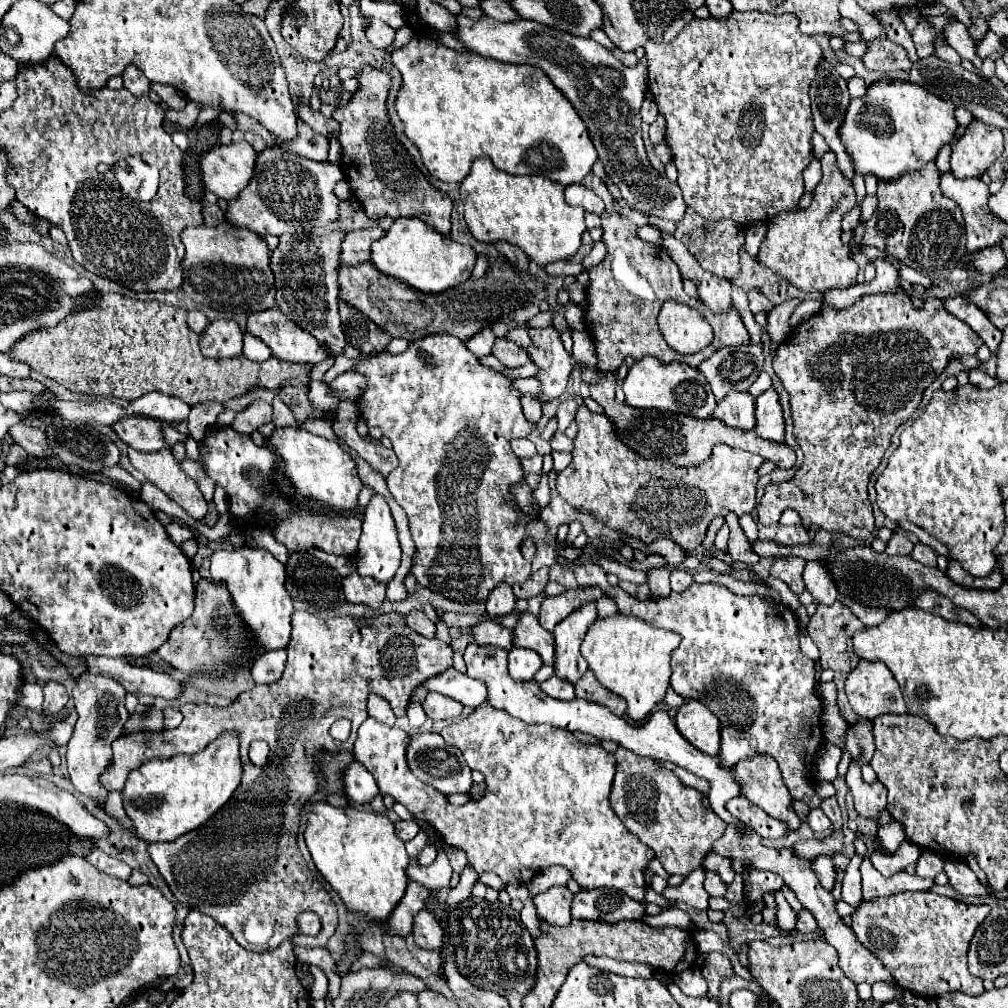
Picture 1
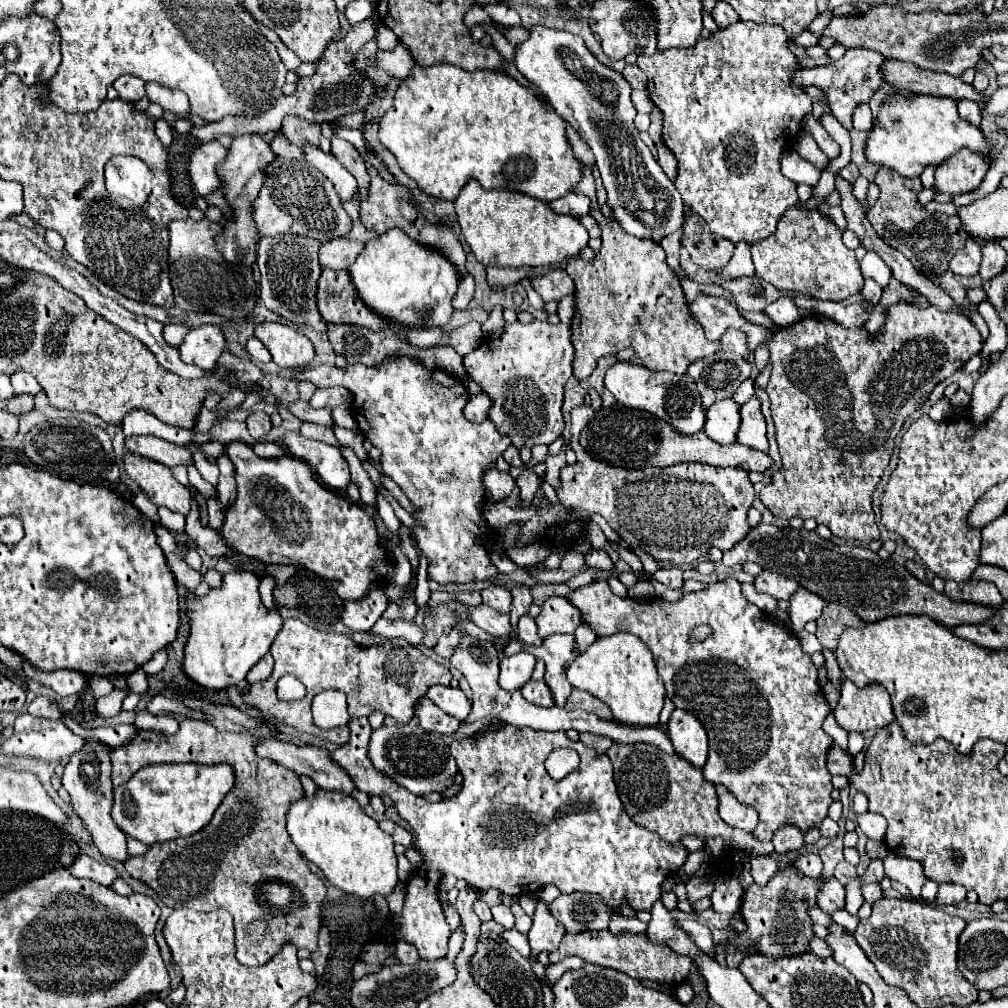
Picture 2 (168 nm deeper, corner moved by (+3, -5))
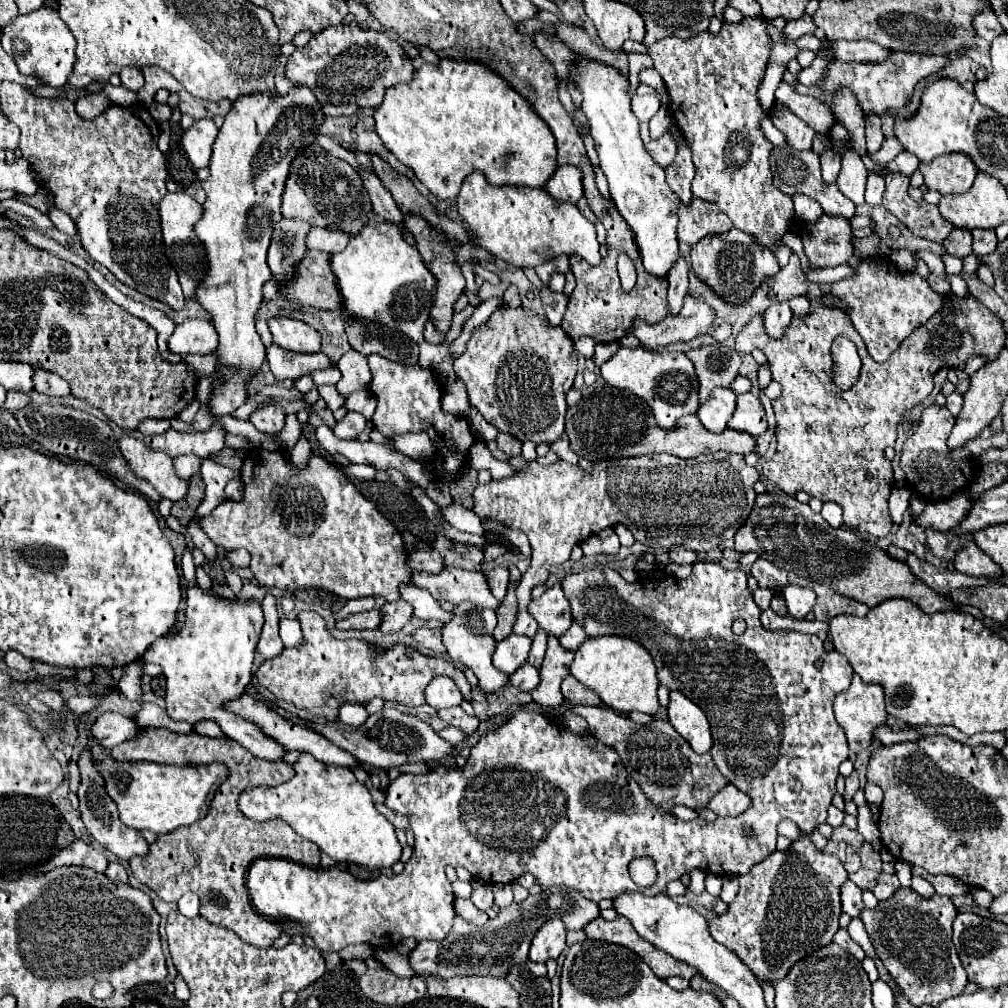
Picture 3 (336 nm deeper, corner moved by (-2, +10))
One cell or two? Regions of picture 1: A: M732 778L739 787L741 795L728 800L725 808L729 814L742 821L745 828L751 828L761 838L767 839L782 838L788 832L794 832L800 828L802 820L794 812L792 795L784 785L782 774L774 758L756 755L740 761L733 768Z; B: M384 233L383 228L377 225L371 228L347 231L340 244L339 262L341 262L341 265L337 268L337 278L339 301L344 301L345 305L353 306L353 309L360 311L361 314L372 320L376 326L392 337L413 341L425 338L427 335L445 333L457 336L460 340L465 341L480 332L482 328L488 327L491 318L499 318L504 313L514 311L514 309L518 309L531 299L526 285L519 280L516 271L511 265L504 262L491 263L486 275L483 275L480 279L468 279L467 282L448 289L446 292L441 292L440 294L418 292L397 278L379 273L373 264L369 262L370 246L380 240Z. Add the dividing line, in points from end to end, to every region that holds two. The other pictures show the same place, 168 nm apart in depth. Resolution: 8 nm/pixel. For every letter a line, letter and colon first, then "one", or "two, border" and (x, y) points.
A: two, border (741, 795), (744, 795), (772, 817), (779, 819), (789, 831)
B: two, border (368, 262), (363, 261), (356, 265), (341, 265)

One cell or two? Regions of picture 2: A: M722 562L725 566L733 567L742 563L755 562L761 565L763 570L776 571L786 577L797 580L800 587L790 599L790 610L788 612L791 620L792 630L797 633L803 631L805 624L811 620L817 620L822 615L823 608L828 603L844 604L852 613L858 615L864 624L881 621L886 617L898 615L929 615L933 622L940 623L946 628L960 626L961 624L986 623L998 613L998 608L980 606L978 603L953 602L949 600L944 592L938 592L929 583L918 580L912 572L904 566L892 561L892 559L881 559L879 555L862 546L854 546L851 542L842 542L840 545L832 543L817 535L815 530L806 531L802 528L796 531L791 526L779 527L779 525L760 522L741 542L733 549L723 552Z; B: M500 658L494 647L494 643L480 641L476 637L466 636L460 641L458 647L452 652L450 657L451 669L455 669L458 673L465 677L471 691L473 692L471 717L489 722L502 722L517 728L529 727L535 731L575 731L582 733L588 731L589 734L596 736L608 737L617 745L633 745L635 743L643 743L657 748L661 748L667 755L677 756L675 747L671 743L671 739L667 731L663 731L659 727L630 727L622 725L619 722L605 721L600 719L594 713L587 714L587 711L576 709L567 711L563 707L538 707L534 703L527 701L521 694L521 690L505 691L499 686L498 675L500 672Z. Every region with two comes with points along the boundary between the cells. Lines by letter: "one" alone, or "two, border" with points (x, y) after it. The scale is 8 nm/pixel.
A: two, border (800, 586), (818, 594), (828, 602)
B: one

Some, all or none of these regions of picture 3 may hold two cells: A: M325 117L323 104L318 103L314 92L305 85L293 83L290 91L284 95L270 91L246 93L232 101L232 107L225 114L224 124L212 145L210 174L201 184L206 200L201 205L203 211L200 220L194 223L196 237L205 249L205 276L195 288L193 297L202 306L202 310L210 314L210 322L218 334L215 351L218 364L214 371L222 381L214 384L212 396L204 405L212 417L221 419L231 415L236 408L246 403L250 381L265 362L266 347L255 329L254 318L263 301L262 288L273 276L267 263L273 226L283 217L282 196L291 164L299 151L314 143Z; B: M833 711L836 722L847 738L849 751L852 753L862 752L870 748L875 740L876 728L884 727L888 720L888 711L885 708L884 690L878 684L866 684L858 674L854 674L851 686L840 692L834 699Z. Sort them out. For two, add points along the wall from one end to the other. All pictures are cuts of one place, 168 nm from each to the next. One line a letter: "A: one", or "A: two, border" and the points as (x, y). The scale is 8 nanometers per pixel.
A: one
B: one

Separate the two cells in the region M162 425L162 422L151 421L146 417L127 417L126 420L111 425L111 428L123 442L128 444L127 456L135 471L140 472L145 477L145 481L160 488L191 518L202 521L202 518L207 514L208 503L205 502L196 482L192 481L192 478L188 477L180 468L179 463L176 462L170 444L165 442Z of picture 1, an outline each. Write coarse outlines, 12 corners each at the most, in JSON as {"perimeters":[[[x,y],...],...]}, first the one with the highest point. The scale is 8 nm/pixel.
{"perimeters":[[[127,417],[111,428],[128,447],[171,449],[162,422]],[[129,447],[131,466],[191,518],[208,503],[171,449]]]}

